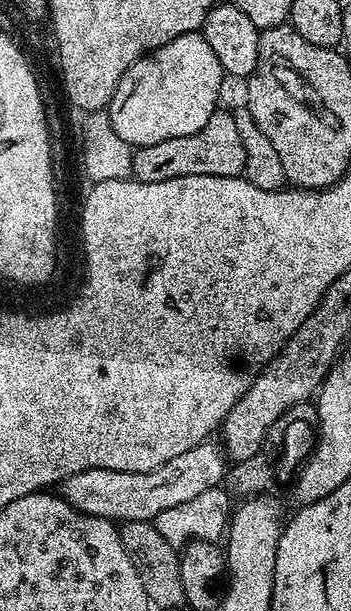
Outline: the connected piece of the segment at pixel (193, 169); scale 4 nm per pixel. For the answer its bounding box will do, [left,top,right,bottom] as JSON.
[131,110,245,182]

